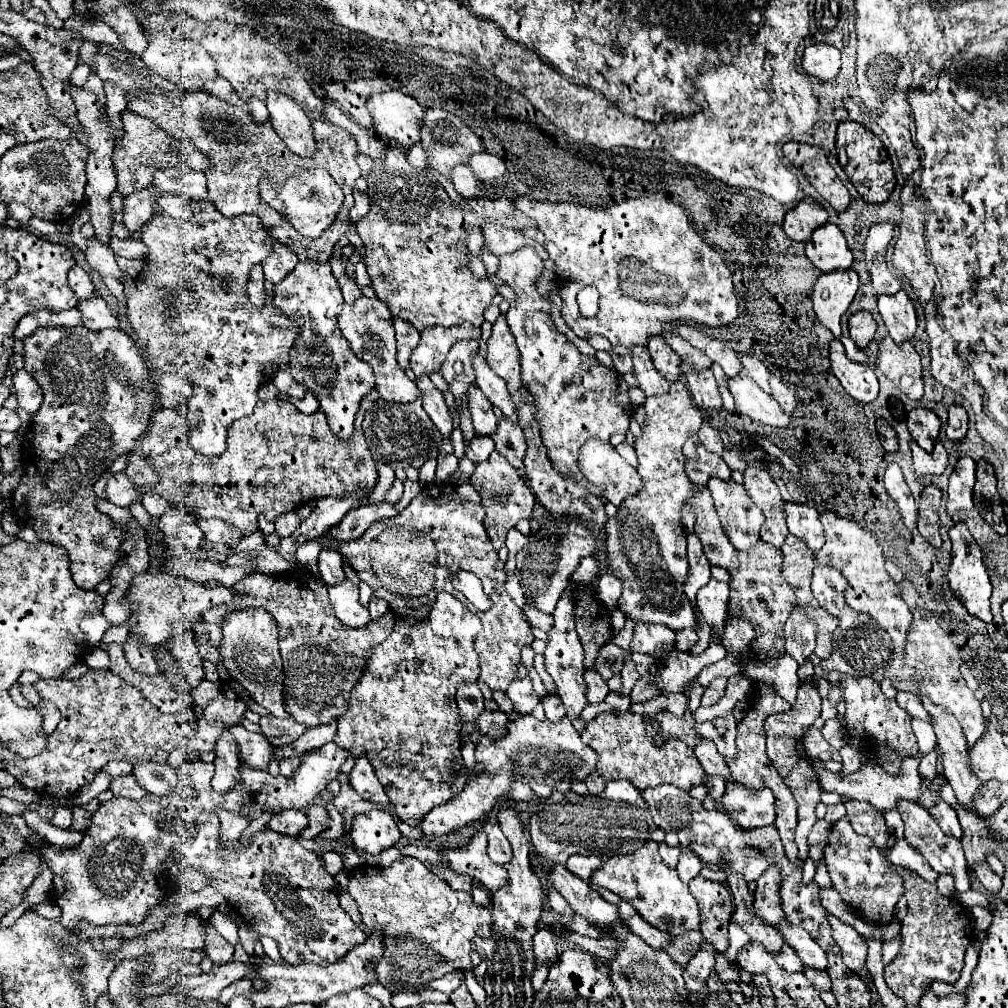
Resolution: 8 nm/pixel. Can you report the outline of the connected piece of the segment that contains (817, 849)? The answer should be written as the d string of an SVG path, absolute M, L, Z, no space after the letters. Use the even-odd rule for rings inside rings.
M820 819L818 823L815 823L808 835L807 842L808 847L810 847L810 857L814 859L816 867L819 865L820 855L823 855L824 847L826 847L828 833L830 833L830 823Z

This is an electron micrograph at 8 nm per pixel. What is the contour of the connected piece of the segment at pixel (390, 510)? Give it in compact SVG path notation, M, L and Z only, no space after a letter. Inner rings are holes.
M380 501L380 503L352 509L344 515L344 519L336 527L328 531L328 537L338 539L338 541L358 539L374 521L384 519L384 517L394 517L396 513L398 513L396 503L390 503L390 501Z

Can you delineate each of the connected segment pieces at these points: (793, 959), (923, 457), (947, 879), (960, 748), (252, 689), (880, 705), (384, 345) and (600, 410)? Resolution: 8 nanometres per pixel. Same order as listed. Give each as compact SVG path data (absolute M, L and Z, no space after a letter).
M788 943L782 945L782 951L780 951L780 955L776 957L776 961L780 963L780 967L784 967L784 969L790 971L790 973L804 971L804 965L802 965L800 957L796 955L796 951L792 951L792 947L788 947Z
M914 441L910 443L910 449L912 449L914 471L916 471L918 477L924 477L924 475L940 475L948 467L948 453L946 453L942 441L938 441L930 453L924 451L922 447L918 447Z
M944 875L944 879L938 879L938 881L936 881L936 885L938 885L940 895L954 897L956 889L954 889L954 877L952 877L952 875Z
M924 695L922 703L924 703L926 711L928 711L928 713L932 715L932 719L934 719L934 731L936 731L936 737L938 737L938 747L942 749L944 775L946 775L946 779L950 781L950 785L952 785L952 789L954 789L954 793L956 793L958 803L960 803L966 811L974 813L974 811L972 811L972 807L970 807L970 803L972 803L974 795L976 795L978 791L982 791L982 787L986 785L986 781L978 779L978 777L974 775L974 771L970 769L968 745L966 745L966 737L964 737L964 733L962 733L962 727L960 727L960 723L958 723L952 715L948 715L948 711L944 711L944 709L942 709L942 707L938 707L938 705L934 705L934 703L930 701L930 697L928 697L928 695Z
M242 609L232 611L226 621L222 623L222 643L220 655L222 663L228 669L230 677L238 679L250 697L268 709L278 719L290 719L292 715L286 711L284 703L284 673L282 673L282 659L278 653L278 629L276 621L264 609Z
M844 675L840 683L844 685L844 697L846 697L846 723L844 725L850 735L854 733L856 737L866 737L866 731L868 731L876 739L872 747L876 747L878 743L888 743L888 747L894 749L902 757L914 757L918 753L916 737L910 727L912 717L902 707L898 707L894 699L888 699L880 691L880 683L876 683L870 677L860 679L852 675Z
M362 295L360 299L354 301L354 305L346 305L342 315L338 317L338 327L352 347L354 355L362 361L366 361L376 377L376 391L380 399L386 401L400 401L408 403L418 397L418 387L414 381L408 379L404 371L400 371L396 363L396 339L394 339L394 327L392 327L392 315L388 305L382 299L368 299Z
M522 247L500 257L496 277L516 293L516 299L506 313L506 321L520 351L522 381L532 391L538 405L536 419L540 421L542 439L550 451L550 459L556 471L572 475L586 485L588 481L578 467L580 449L588 439L608 441L614 433L628 433L634 407L628 395L630 385L620 373L602 365L596 357L582 355L562 333L558 333L550 317L552 301L540 297L536 291L536 281L542 271L544 265L534 247Z

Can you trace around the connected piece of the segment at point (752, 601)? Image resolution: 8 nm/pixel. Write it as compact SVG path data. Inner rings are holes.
M698 483L692 485L692 497L686 499L686 505L696 515L694 533L700 537L708 561L712 565L724 567L732 577L728 607L734 607L734 613L750 619L752 627L756 629L756 639L752 641L754 659L766 659L766 657L782 655L784 653L782 627L784 627L784 623L786 623L786 619L788 619L788 615L794 607L796 597L792 595L792 589L782 579L780 549L766 545L764 541L758 541L758 545L752 547L750 551L736 551L732 547L732 543L728 541L728 537L726 537L726 533L724 533L724 529L718 521L712 495L710 495L708 487L704 487L704 485L698 485Z

